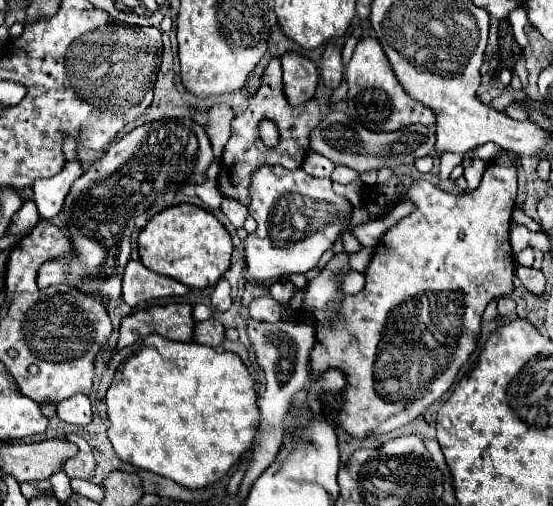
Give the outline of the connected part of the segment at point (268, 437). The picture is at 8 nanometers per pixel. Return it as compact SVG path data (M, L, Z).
M250 320L248 336L252 342L252 348L256 350L258 364L264 368L264 374L266 374L266 390L258 398L262 422L257 431L258 439L255 440L251 449L252 462L246 472L246 474L256 474L256 468L268 468L268 464L274 462L278 448L282 444L284 414L288 412L288 406L292 404L292 398L296 396L296 392L304 390L304 386L308 384L308 378L310 378L308 360L310 360L310 350L314 346L314 326L308 322L298 322L298 320L284 320L284 322L280 320L276 324Z

